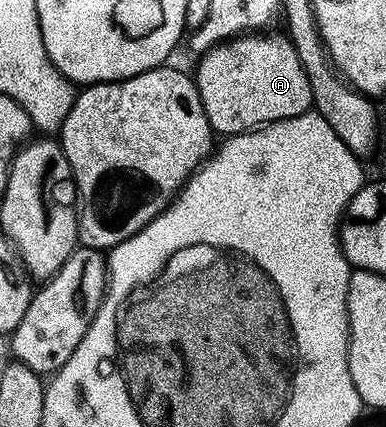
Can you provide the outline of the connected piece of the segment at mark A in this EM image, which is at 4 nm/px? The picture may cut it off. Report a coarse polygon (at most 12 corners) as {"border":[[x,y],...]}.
{"border":[[287,34],[237,35],[199,56],[217,136],[313,110]]}

